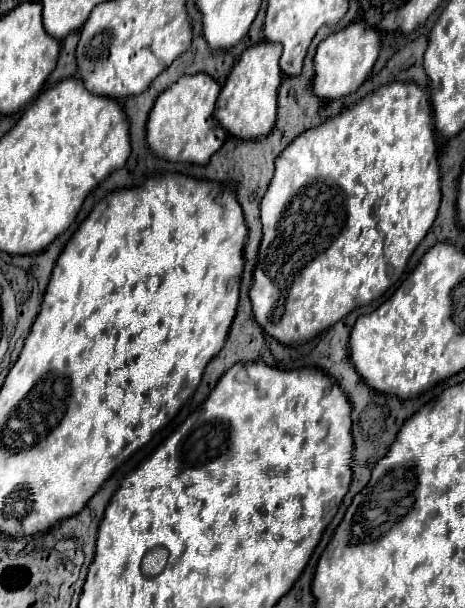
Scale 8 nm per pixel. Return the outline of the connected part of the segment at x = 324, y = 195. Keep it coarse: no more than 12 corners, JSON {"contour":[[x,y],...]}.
{"contour":[[428,93],[308,129],[260,201],[254,319],[304,343],[440,207]]}

